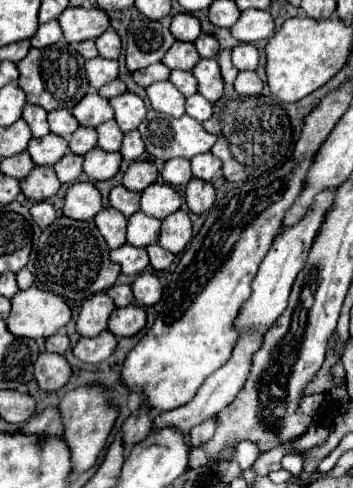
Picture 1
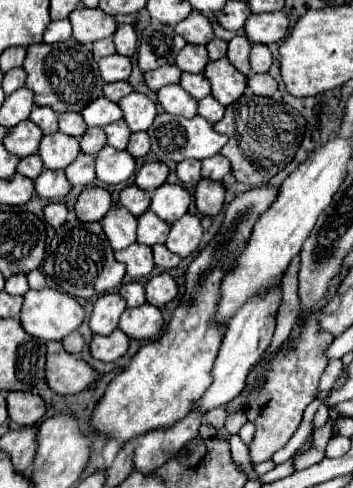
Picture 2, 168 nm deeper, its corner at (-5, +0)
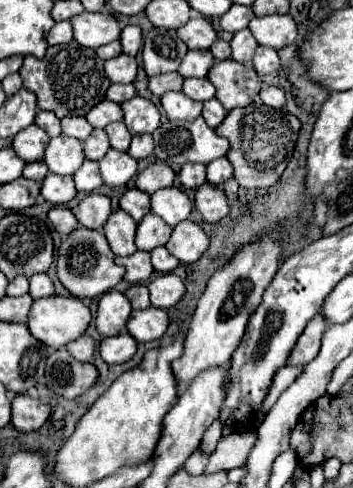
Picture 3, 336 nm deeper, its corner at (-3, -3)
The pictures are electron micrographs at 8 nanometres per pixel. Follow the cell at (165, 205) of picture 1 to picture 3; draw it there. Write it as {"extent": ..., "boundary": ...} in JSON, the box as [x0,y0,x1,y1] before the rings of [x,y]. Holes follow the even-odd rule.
{"extent":[152,187,192,227],"boundary":[[[166,187],[152,195],[152,211],[160,215],[170,227],[190,217],[192,201],[178,187]]]}

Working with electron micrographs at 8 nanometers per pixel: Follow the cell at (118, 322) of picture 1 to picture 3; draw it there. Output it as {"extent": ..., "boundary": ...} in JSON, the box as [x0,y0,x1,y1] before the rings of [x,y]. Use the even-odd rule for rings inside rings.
{"extent":[126,307,168,343],"boundary":[[[148,307],[142,311],[132,311],[126,321],[126,331],[140,343],[160,339],[166,333],[168,315],[164,309]]]}

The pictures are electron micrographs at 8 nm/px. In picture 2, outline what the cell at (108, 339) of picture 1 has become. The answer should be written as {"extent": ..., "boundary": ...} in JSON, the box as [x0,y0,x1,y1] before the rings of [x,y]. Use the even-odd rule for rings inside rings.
{"extent":[90,330,130,362],"boundary":[[[114,330],[110,336],[94,336],[90,344],[90,352],[96,360],[114,362],[126,354],[130,346],[130,338],[122,330]]]}

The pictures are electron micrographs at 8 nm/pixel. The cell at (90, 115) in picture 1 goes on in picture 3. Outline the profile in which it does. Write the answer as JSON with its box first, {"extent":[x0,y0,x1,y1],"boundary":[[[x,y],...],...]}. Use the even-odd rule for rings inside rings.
{"extent":[86,101,122,127],"boundary":[[[100,101],[100,105],[92,107],[86,115],[88,123],[92,127],[106,127],[108,123],[114,123],[114,121],[122,121],[122,109],[118,103],[112,103],[112,101]]]}

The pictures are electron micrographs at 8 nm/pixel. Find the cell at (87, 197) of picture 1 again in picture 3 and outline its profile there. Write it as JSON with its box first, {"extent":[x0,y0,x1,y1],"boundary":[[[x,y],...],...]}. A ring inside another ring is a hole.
{"extent":[72,193,112,229],"boundary":[[[92,193],[92,195],[86,195],[72,211],[80,221],[80,225],[88,229],[102,229],[112,209],[110,209],[110,199],[106,195]]]}

